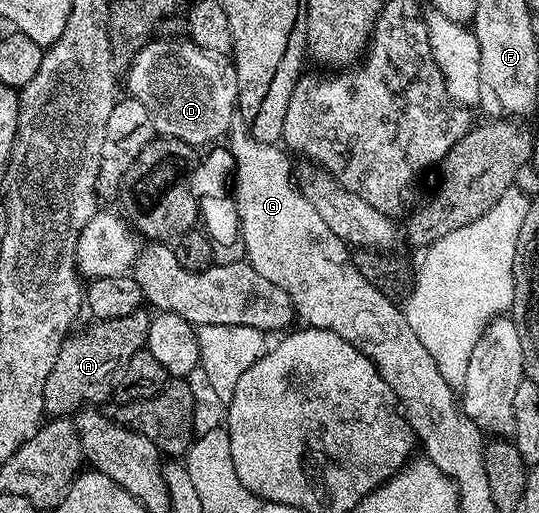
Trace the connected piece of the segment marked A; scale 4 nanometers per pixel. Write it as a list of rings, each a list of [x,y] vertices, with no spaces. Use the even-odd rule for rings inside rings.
[[[146,310],[124,318],[95,319],[79,336],[67,338],[44,382],[43,409],[54,418],[69,417],[87,406],[102,406],[106,399],[109,401],[119,368],[132,354],[147,347],[151,319],[151,313]]]

